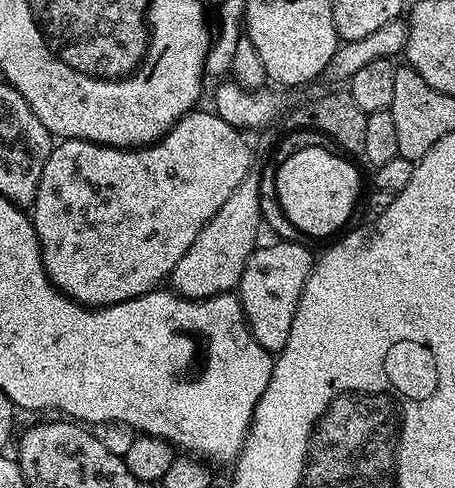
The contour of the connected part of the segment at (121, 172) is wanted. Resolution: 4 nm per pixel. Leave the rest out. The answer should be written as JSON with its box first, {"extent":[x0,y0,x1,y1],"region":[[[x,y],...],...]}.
{"extent":[31,111,254,307],"region":[[[215,111],[197,112],[184,113],[158,141],[135,149],[120,149],[114,145],[100,145],[83,139],[61,139],[54,144],[51,155],[47,159],[47,167],[43,167],[43,175],[39,179],[39,191],[31,206],[31,220],[41,244],[45,274],[49,276],[49,282],[62,293],[66,293],[72,301],[90,307],[114,305],[123,303],[127,299],[135,299],[158,288],[164,282],[161,280],[164,277],[166,280],[172,274],[175,263],[179,263],[179,259],[187,255],[187,247],[195,243],[195,235],[199,235],[199,231],[209,222],[211,215],[215,215],[215,211],[219,211],[219,207],[227,203],[228,197],[234,194],[239,183],[243,182],[254,159],[254,146],[250,138],[242,130],[223,120]]]}

